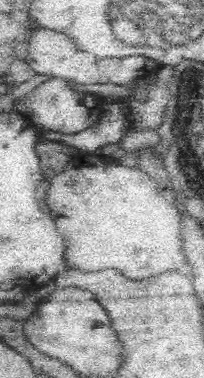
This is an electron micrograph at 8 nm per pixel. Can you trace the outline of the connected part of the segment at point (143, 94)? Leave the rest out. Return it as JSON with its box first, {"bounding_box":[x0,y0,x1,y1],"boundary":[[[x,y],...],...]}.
{"bounding_box":[128,66,173,131],"boundary":[[[164,66],[158,71],[155,84],[135,88],[135,95],[128,102],[131,116],[135,118],[135,131],[155,129],[161,125],[169,99],[168,83],[173,72],[171,66]]]}

